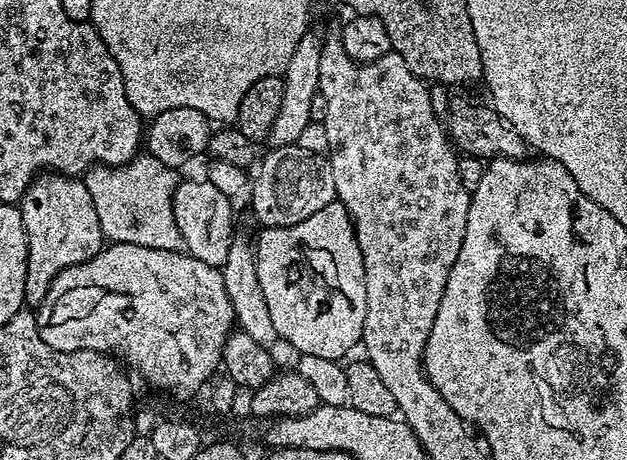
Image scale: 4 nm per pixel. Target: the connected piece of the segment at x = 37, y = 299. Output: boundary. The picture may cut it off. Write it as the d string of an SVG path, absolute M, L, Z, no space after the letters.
M54 172L40 173L27 185L17 205L27 233L23 301L28 307L38 308L45 300L53 280L57 280L65 268L97 256L105 245L105 239L97 220L97 208L93 208L93 196L89 196L89 188L78 177Z

